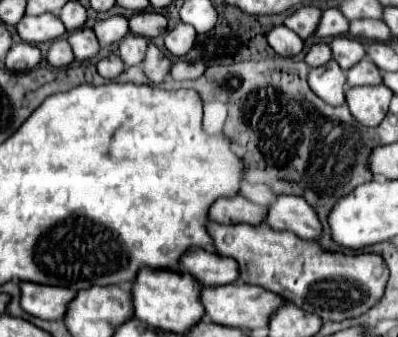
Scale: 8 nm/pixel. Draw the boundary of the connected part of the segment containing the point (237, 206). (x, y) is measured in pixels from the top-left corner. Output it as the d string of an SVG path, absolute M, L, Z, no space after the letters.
M242 195L218 199L210 207L210 221L222 223L222 225L234 225L234 223L248 223L248 225L260 225L266 221L266 207L260 207L252 201L248 201Z

